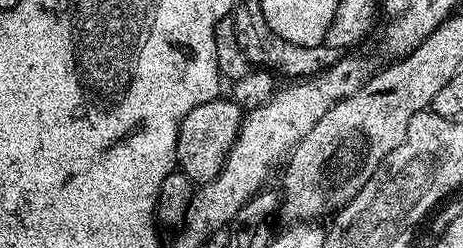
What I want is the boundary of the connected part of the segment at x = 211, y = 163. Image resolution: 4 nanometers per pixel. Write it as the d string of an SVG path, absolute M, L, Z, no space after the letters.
M228 97L211 99L194 109L190 109L190 113L186 113L186 117L178 129L178 141L176 142L176 163L179 170L180 167L184 170L186 178L193 179L196 185L203 185L209 183L220 172L222 165L226 161L226 157L230 153L230 149L234 145L234 141L238 137L240 124L244 122L244 117L245 112L242 108Z

